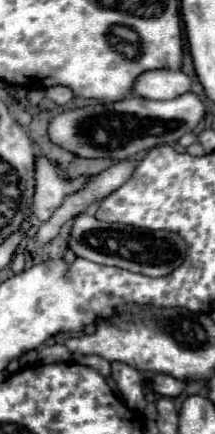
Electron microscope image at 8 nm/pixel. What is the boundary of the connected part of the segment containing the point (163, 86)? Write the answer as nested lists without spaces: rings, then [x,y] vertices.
[[[148,71],[140,75],[134,83],[134,95],[144,95],[144,99],[176,99],[188,93],[192,81],[182,71]]]

